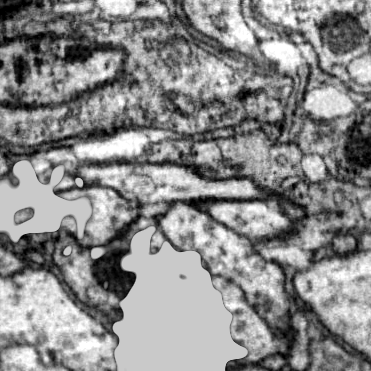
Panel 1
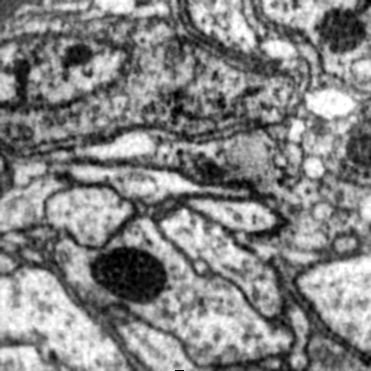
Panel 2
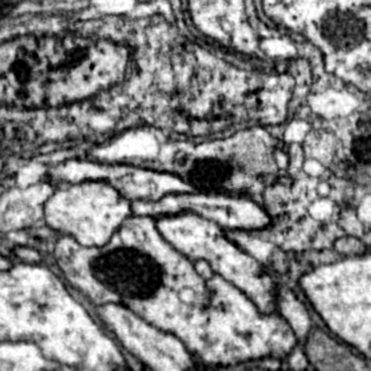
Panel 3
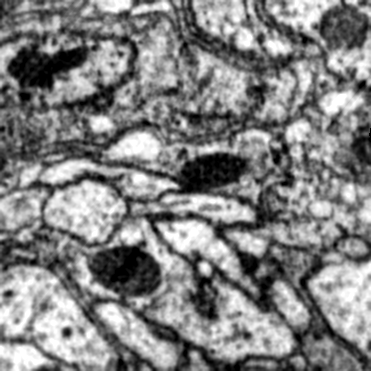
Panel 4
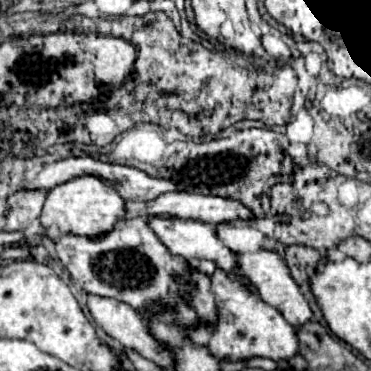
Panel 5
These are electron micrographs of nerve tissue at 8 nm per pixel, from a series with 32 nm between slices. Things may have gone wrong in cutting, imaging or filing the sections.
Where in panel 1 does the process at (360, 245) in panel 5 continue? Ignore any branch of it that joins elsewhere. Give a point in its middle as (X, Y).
(344, 244)

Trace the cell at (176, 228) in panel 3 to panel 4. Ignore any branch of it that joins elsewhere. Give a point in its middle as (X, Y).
(193, 238)

